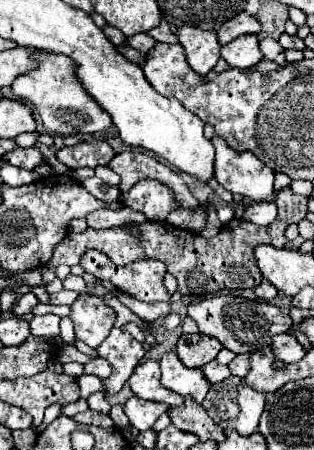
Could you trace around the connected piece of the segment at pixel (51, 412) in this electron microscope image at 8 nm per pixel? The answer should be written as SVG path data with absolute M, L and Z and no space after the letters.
M58 403L49 406L44 412L44 420L41 426L34 429L35 432L37 432L37 434L41 434L41 432L43 432L43 430L45 430L45 428L61 414L61 410L62 406Z

